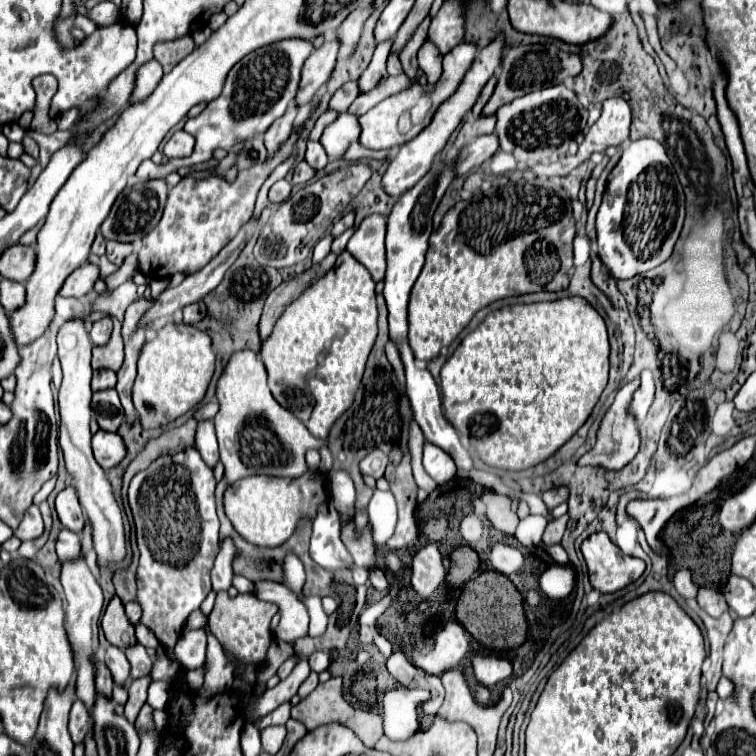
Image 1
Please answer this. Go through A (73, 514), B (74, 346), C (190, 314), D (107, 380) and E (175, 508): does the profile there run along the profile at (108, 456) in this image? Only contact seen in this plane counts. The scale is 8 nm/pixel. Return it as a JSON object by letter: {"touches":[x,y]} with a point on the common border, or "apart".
{"A":"apart","B":{"touches":[94,455]},"C":"apart","D":"apart","E":"apart"}

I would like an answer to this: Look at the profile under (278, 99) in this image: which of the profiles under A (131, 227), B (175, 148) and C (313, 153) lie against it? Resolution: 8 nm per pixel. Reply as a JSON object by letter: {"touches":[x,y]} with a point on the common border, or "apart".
{"A":{"touches":[150,180]},"B":{"touches":[192,150]},"C":"apart"}

